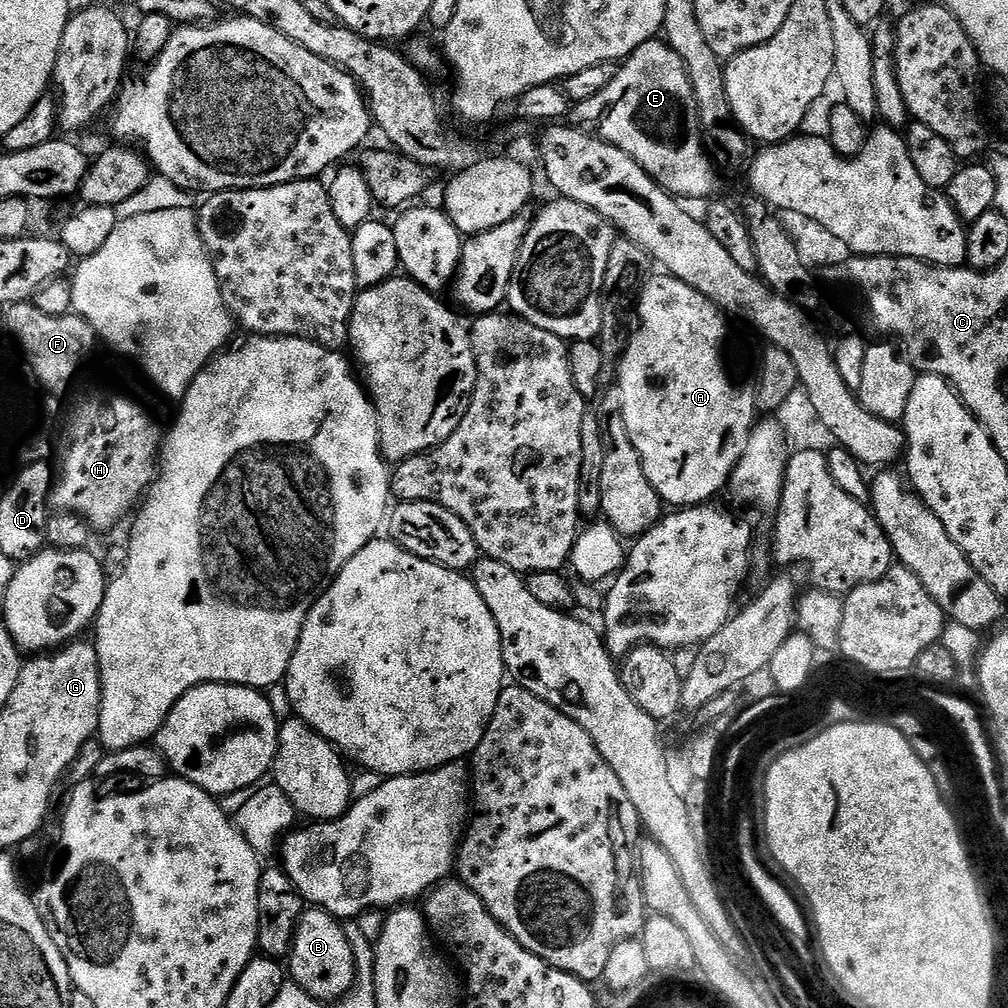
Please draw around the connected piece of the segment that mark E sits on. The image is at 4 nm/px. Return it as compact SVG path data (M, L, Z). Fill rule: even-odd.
M657 38L638 46L628 55L627 60L617 67L614 78L606 90L598 90L594 98L586 98L575 105L570 112L570 120L575 127L587 133L595 134L610 146L634 160L675 198L688 200L704 200L717 195L716 187L720 184L717 165L710 155L706 141L700 131L700 118L696 115L696 99L694 86L690 86L690 78L686 74L686 66L678 54L663 39Z

